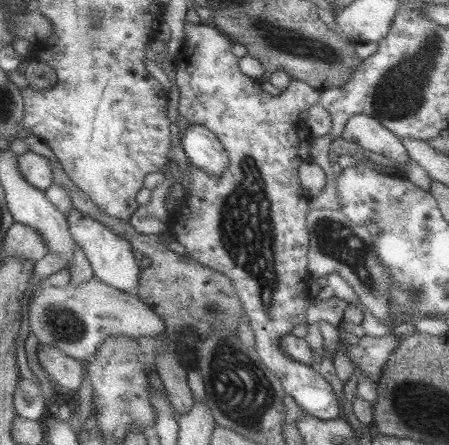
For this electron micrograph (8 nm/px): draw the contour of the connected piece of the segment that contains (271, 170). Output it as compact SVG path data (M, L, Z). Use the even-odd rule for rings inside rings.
M189 20L184 21L184 32L185 32L185 41L183 50L180 52L179 56L175 58L174 70L176 73L176 84L179 89L179 105L178 113L179 118L184 119L187 123L200 123L201 125L208 127L224 145L226 152L228 153L228 158L230 162L228 163L227 169L219 177L214 175L209 175L204 169L200 167L195 167L193 163L189 163L189 168L187 174L189 177L189 182L191 185L191 191L188 192L188 196L178 206L179 217L175 215L175 224L171 224L169 231L171 232L173 239L177 240L179 243L182 243L186 248L186 256L199 261L202 265L209 267L215 271L218 271L223 276L226 276L231 284L235 287L235 292L241 300L242 308L245 310L245 315L249 318L249 325L253 332L255 332L255 345L254 348L258 351L261 361L264 365L268 367L279 379L283 387L283 390L287 395L290 395L297 405L303 409L303 411L318 417L319 419L335 419L343 416L342 409L339 406L337 397L333 392L333 389L329 383L321 376L321 373L313 370L311 365L301 364L298 361L295 361L291 356L288 356L280 346L280 340L285 335L290 335L293 331L293 328L298 325L303 325L306 323L305 313L307 310L307 300L312 300L310 296L309 283L311 282L311 274L308 269L308 250L310 247L310 231L307 227L307 203L311 196L304 190L301 180L299 179L299 167L303 163L312 162L311 158L311 141L313 139L312 132L308 129L308 125L303 118L299 116L299 113L305 109L309 109L312 105L318 103L321 99L322 90L315 89L312 85L305 83L301 80L292 80L292 82L285 88L281 95L273 96L267 91L264 91L258 80L249 77L239 70L239 57L236 57L232 53L231 41L223 35L223 33L215 28L211 23L201 23L194 24Z

